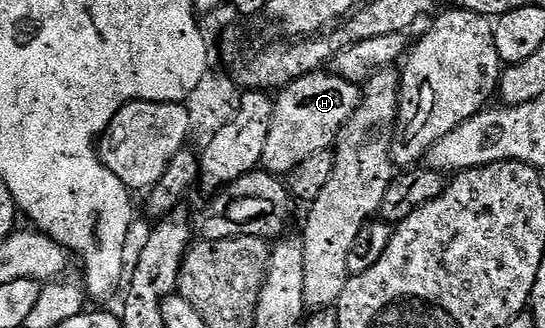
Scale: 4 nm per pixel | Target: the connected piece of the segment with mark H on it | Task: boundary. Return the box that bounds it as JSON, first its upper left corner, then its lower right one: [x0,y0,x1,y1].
[263,71,362,175]

